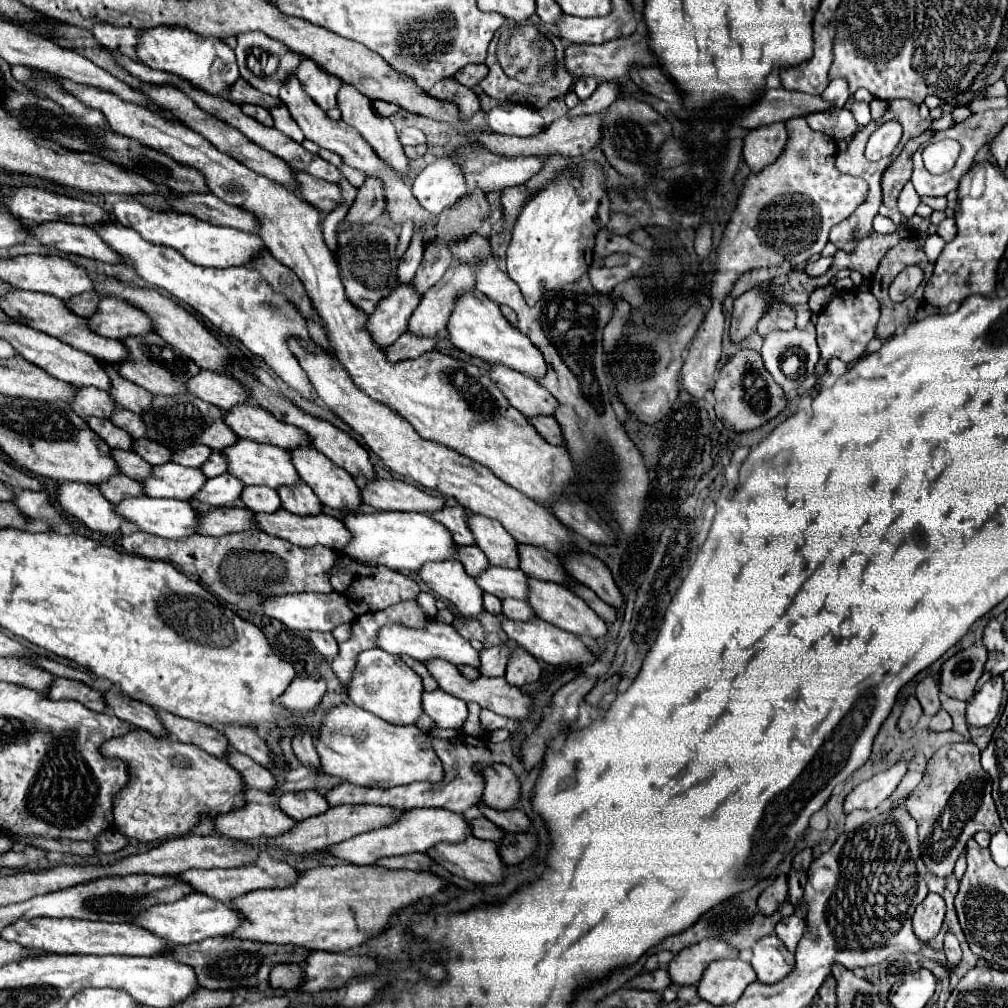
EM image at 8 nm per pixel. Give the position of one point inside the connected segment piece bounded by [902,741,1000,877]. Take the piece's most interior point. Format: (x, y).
(953, 801)

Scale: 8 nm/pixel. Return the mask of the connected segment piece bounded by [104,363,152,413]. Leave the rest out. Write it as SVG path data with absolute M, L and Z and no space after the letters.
M104 363L104 367L108 367L108 375L112 375L112 399L116 401L116 405L134 411L134 413L144 413L150 407L152 395L148 391L144 391L142 387L136 387L132 383L128 383L126 379L122 379L118 375L118 371L112 367L112 363Z

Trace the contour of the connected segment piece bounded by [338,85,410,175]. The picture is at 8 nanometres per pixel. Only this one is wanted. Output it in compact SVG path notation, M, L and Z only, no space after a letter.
M342 85L340 91L338 91L338 109L342 113L342 121L348 123L350 127L358 129L360 135L372 145L372 149L376 151L376 155L380 159L384 159L396 173L400 175L408 175L410 173L410 161L408 157L404 155L404 149L396 137L396 129L392 125L392 121L388 117L382 117L378 115L374 109L372 109L372 101L366 97L366 95L360 95L360 91L356 91L354 87L350 85Z

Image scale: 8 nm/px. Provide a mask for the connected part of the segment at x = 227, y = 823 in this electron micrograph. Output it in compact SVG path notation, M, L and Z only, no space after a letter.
M250 801L240 809L214 817L214 829L218 835L248 843L256 843L258 839L274 839L294 825L296 821L284 815L278 805L260 805Z

